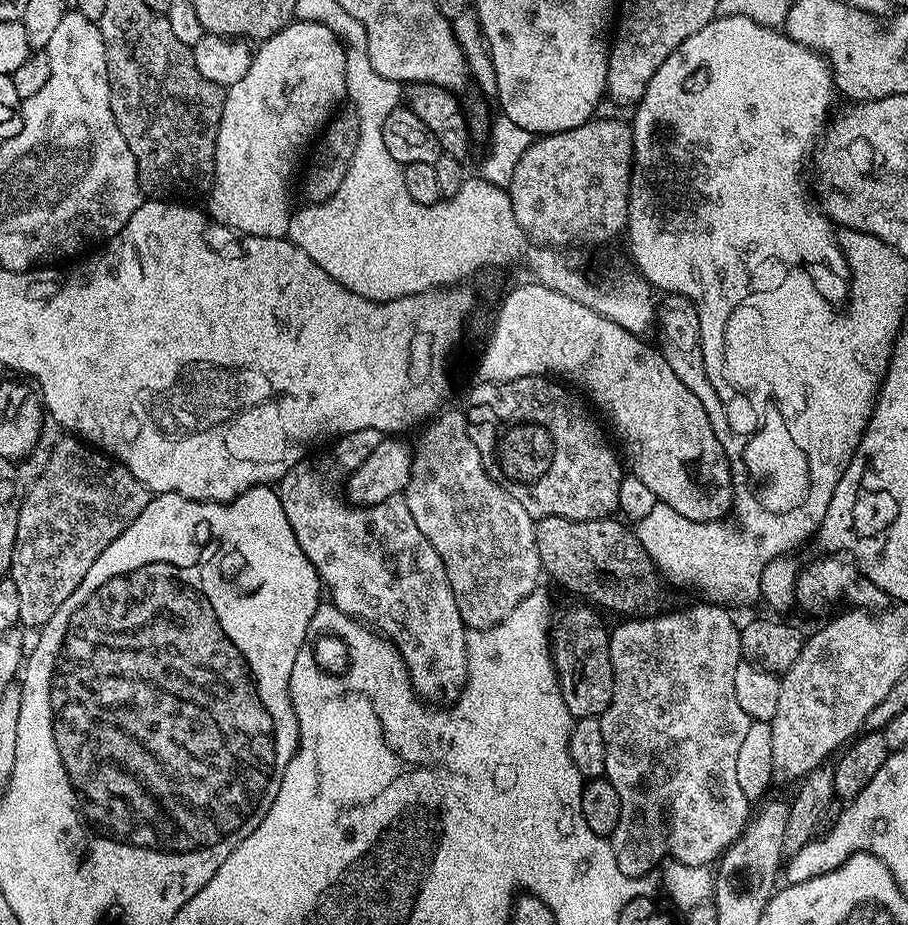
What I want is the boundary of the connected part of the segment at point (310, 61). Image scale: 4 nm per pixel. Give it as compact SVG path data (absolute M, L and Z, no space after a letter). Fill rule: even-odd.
M296 20L285 24L270 39L263 41L253 51L246 75L238 78L238 82L227 85L224 94L214 150L212 182L206 192L207 211L213 221L224 224L242 236L287 237L294 215L292 200L288 197L288 191L292 188L292 175L295 172L297 175L298 165L306 149L345 103L347 94L346 54L343 44L332 29L318 22Z

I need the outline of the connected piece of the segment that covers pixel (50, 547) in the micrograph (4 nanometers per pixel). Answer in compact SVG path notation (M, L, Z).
M75 435L65 437L65 440L57 439L53 443L46 470L42 470L20 501L18 538L14 538L10 578L14 586L18 586L20 624L33 630L45 628L50 618L58 614L58 606L78 590L82 578L86 578L86 570L98 562L102 550L132 525L134 518L146 510L150 499L150 489L138 482L126 465Z

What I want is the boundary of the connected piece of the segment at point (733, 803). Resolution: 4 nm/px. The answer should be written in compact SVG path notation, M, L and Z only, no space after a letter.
M699 602L693 608L684 608L681 612L670 612L666 616L644 618L628 618L625 624L611 629L610 666L614 670L614 698L610 706L599 717L602 734L606 742L606 770L604 776L618 790L618 802L622 802L622 814L618 818L618 826L612 831L610 843L614 850L614 858L618 858L618 870L627 876L649 875L657 866L667 860L677 860L690 866L703 868L719 861L724 852L744 831L750 820L748 808L750 802L742 789L738 787L738 777L734 770L734 761L738 758L738 749L746 738L746 730L750 730L752 721L748 719L746 710L738 706L738 697L734 691L734 674L742 663L740 654L740 628L732 621L727 607L711 602Z

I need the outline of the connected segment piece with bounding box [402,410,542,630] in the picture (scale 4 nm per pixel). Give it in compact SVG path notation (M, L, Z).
M441 411L424 430L425 432L420 436L420 441L414 444L412 477L407 488L402 493L402 499L404 499L406 506L410 510L410 518L414 518L414 526L418 526L418 530L422 530L422 534L426 538L426 542L430 542L430 546L434 546L434 550L438 550L438 554L442 558L442 566L446 566L446 578L450 578L450 586L454 590L454 598L458 602L458 610L462 614L465 625L472 630L492 628L498 622L505 620L510 612L519 606L531 592L537 591L539 584L536 583L539 582L540 576L542 577L542 569L540 567L540 559L538 558L538 542L536 541L534 517L526 514L526 509L522 506L522 502L518 502L518 498L514 498L507 492L504 485L490 471L489 465L484 463L482 454L478 454L478 446L474 446L474 442L470 438L468 433L468 417L463 411Z

